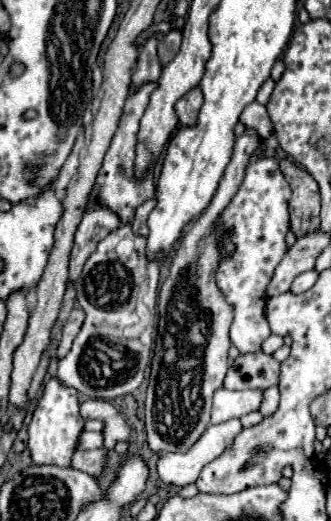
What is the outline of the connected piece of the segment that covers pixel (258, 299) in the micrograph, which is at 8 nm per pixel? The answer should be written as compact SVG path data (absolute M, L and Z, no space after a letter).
M260 158L248 164L238 192L216 222L216 244L220 246L220 250L224 240L230 240L234 244L234 250L220 260L220 266L216 270L216 284L226 302L234 308L230 340L240 350L240 354L262 352L264 340L272 334L268 320L264 318L264 306L268 300L266 288L276 266L288 252L286 234L290 230L290 194L290 186L280 172L278 160Z

